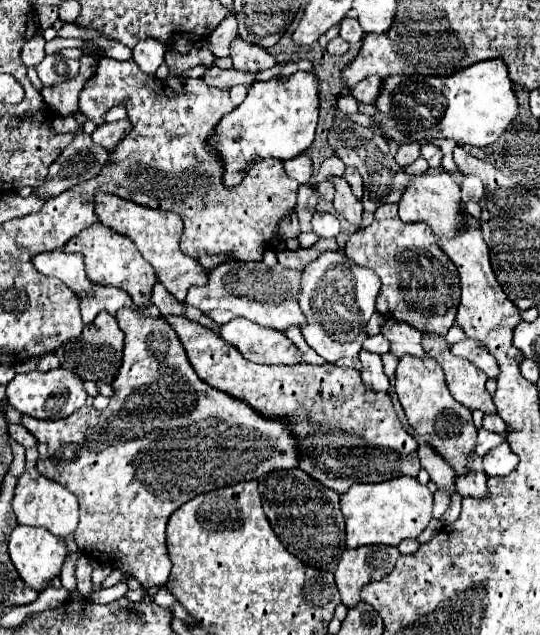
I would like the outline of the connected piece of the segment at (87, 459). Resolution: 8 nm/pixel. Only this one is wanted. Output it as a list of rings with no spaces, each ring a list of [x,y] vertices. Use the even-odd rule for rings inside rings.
[[[119,308],[115,312],[115,320],[117,320],[119,328],[125,332],[125,352],[123,352],[123,366],[121,366],[117,378],[113,380],[115,396],[111,398],[109,406],[105,410],[95,410],[93,406],[83,406],[83,408],[79,408],[79,412],[73,412],[71,416],[67,416],[63,420],[35,420],[31,416],[23,416],[21,424],[37,438],[37,450],[39,450],[37,470],[39,470],[39,474],[65,486],[79,500],[81,520],[79,520],[79,526],[75,530],[75,542],[77,542],[79,550],[83,554],[87,554],[89,558],[97,560],[101,566],[119,568],[123,574],[137,578],[143,584],[143,588],[149,590],[153,586],[165,584],[169,578],[173,564],[171,564],[169,552],[167,552],[165,526],[167,526],[169,516],[179,506],[189,502],[193,496],[207,494],[207,492],[223,488],[223,486],[231,486],[231,484],[245,482],[245,480],[257,480],[261,474],[267,474],[273,470],[295,468],[299,464],[299,452],[295,448],[295,436],[291,436],[291,430],[287,428],[287,424],[283,424],[281,420],[267,420],[267,418],[259,416],[255,410],[251,410],[251,406],[247,406],[245,402],[239,402],[239,400],[223,394],[221,390],[211,388],[203,380],[199,380],[199,376],[195,374],[195,370],[191,368],[191,364],[187,360],[187,354],[185,354],[185,348],[183,348],[179,336],[175,334],[175,330],[171,328],[169,322],[165,322],[163,318],[143,316],[139,310],[133,310],[133,308]]]

